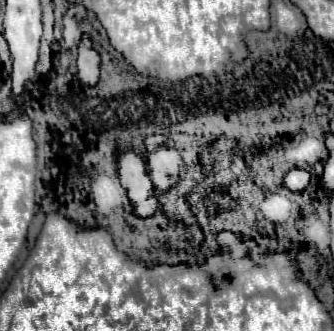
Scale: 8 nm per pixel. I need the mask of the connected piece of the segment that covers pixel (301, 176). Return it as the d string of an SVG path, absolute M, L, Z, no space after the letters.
M290 167L282 179L282 187L288 191L294 191L294 193L302 193L310 185L310 181L312 181L310 171L300 169L300 167Z

